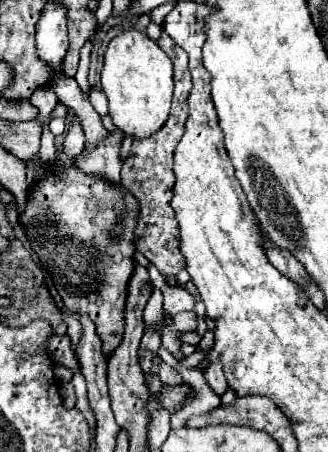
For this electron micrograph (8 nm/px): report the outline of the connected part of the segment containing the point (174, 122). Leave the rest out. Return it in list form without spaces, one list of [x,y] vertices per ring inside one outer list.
[[[161,33],[157,39],[159,47],[169,55],[169,59],[175,65],[175,93],[173,93],[173,105],[171,105],[171,117],[155,133],[155,137],[147,141],[133,141],[133,149],[123,163],[121,169],[121,183],[137,197],[141,205],[139,225],[135,229],[135,245],[137,251],[141,251],[157,269],[161,275],[177,275],[183,265],[183,253],[179,251],[179,225],[175,221],[175,211],[171,209],[171,197],[173,197],[173,185],[175,185],[175,173],[173,173],[173,151],[183,135],[185,121],[187,121],[187,97],[191,91],[191,75],[187,67],[187,53],[171,41],[167,33]]]

